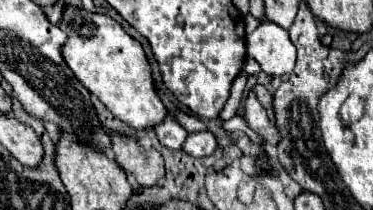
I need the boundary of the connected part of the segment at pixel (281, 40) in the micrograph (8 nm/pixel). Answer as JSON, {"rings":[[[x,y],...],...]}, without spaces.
{"rings":[[[260,24],[260,28],[248,34],[246,50],[248,56],[252,56],[270,76],[284,76],[294,70],[296,48],[288,32],[276,24]]]}

